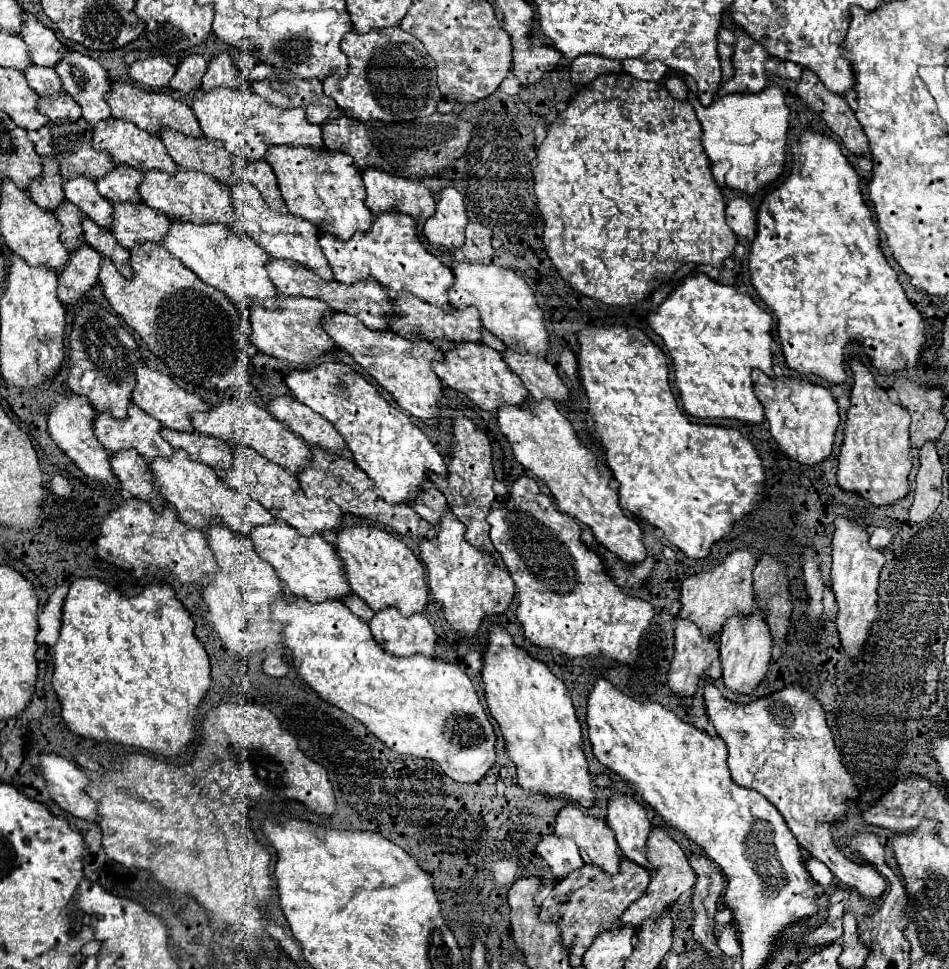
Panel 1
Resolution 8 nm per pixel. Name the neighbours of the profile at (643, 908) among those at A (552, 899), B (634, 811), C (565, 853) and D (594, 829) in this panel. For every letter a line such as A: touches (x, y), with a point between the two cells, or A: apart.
A: touches (637, 897)
B: touches (645, 851)
C: apart
D: apart

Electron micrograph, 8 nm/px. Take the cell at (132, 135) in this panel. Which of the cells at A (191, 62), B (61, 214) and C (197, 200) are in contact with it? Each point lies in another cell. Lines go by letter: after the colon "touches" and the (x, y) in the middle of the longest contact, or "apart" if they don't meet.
A: apart
B: apart
C: touches (160, 169)

